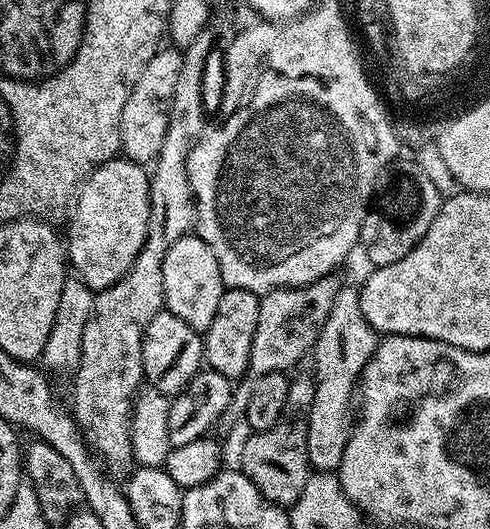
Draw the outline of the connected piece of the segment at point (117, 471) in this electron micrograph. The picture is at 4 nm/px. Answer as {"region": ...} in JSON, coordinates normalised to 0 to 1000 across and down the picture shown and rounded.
{"region":[[[414,81],[388,85],[373,100],[373,117],[369,119],[369,136],[361,149],[361,166],[353,180],[353,202],[345,210],[345,248],[337,248],[337,263],[329,270],[329,285],[324,295],[312,306],[312,325],[306,329],[308,346],[308,406],[304,410],[304,429],[300,431],[300,450],[288,467],[288,474],[280,482],[280,490],[267,499],[267,509],[239,535],[231,535],[218,546],[200,548],[192,556],[194,571],[190,573],[188,592],[182,595],[178,612],[173,614],[171,633],[165,639],[165,675],[163,690],[151,699],[149,715],[153,715],[153,745],[141,756],[143,771],[149,775],[153,798],[161,802],[161,813],[169,819],[169,828],[178,834],[178,847],[206,873],[208,885],[216,888],[229,904],[251,905],[269,892],[276,860],[267,843],[267,784],[276,771],[276,752],[284,749],[294,733],[292,688],[288,686],[288,648],[292,647],[292,628],[296,618],[304,618],[304,603],[312,603],[312,595],[335,590],[333,575],[333,529],[329,527],[329,505],[337,497],[337,474],[345,474],[345,467],[353,467],[353,459],[361,459],[361,452],[384,446],[398,433],[398,371],[390,359],[386,346],[386,331],[382,329],[382,295],[390,284],[392,272],[404,268],[418,250],[418,234],[414,236],[414,144],[422,138],[422,93]]]}

